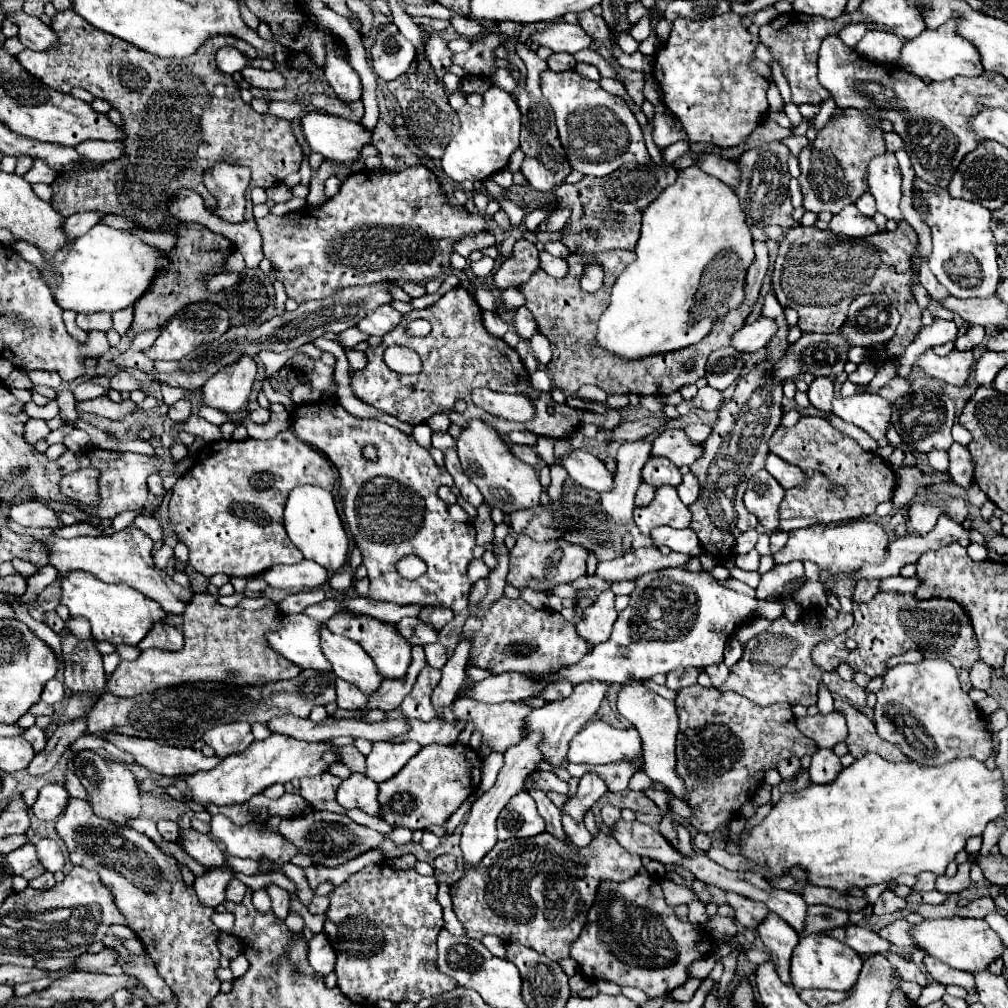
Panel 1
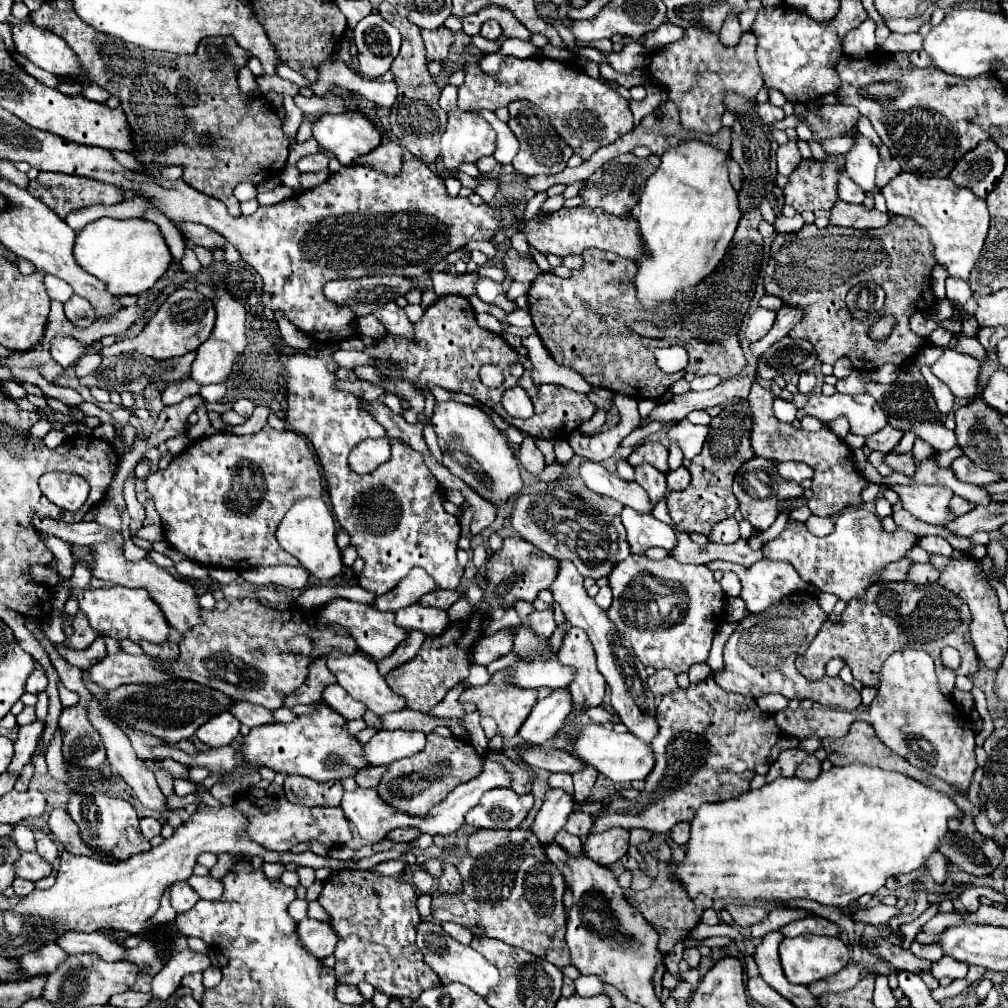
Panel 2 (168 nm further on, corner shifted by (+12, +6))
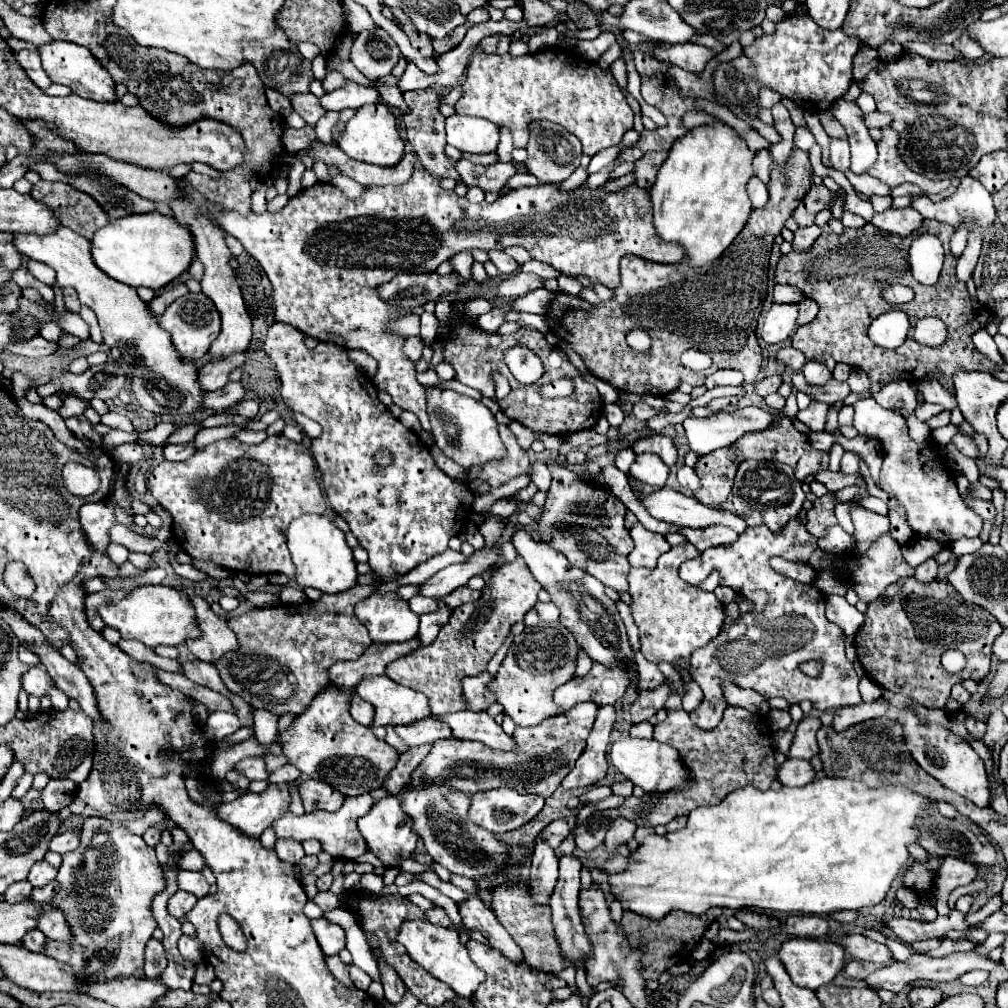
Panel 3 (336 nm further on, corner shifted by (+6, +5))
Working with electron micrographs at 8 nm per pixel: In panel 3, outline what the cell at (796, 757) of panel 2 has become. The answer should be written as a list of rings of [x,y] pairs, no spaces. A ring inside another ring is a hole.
[[[805,716],[797,730],[795,730],[795,738],[789,750],[789,758],[801,758],[801,760],[811,760],[813,756],[819,754],[819,746],[817,746],[817,730],[821,728],[821,720],[817,716]]]

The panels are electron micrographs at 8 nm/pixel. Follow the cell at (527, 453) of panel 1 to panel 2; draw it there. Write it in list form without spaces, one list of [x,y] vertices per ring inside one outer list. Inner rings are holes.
[[[527,437],[521,447],[519,447],[519,453],[517,453],[517,459],[521,461],[521,465],[531,471],[531,473],[541,473],[545,463],[543,463],[543,453],[537,449],[535,445],[535,439],[533,437]]]

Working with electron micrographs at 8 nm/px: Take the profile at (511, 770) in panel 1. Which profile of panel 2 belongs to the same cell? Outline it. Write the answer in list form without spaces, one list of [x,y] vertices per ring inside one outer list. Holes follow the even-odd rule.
[[[567,689],[553,691],[547,699],[537,701],[529,717],[519,729],[519,739],[525,745],[547,745],[557,731],[563,727],[563,721],[573,711],[571,693]]]

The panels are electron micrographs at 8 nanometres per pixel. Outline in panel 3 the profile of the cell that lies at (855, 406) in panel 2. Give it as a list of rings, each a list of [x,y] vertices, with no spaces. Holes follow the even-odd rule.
[[[873,398],[855,402],[853,426],[859,434],[875,438],[883,448],[883,466],[879,474],[879,488],[895,498],[907,516],[907,524],[913,534],[935,540],[939,546],[949,548],[959,538],[975,538],[981,532],[983,520],[959,498],[953,474],[945,466],[945,458],[935,450],[935,456],[927,456],[927,444],[917,444],[907,434],[905,418],[899,412],[881,408]]]

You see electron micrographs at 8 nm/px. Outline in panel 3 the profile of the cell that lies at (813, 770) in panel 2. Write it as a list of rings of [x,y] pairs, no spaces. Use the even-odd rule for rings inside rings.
[[[787,758],[777,772],[777,780],[783,786],[805,786],[813,780],[815,770],[811,768],[811,764],[807,760],[795,760],[795,758]]]

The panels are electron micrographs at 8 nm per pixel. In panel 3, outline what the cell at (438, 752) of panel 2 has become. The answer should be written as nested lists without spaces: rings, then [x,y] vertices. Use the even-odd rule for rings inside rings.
[[[577,704],[565,716],[547,718],[545,722],[529,728],[517,726],[511,736],[515,740],[515,750],[511,752],[493,750],[481,742],[465,742],[457,738],[437,740],[429,756],[413,772],[411,784],[419,786],[423,780],[427,780],[429,784],[445,784],[451,790],[461,790],[469,796],[481,790],[507,786],[521,794],[537,794],[549,798],[565,774],[573,770],[577,758],[585,750],[585,740],[591,732],[597,710],[599,704]]]

